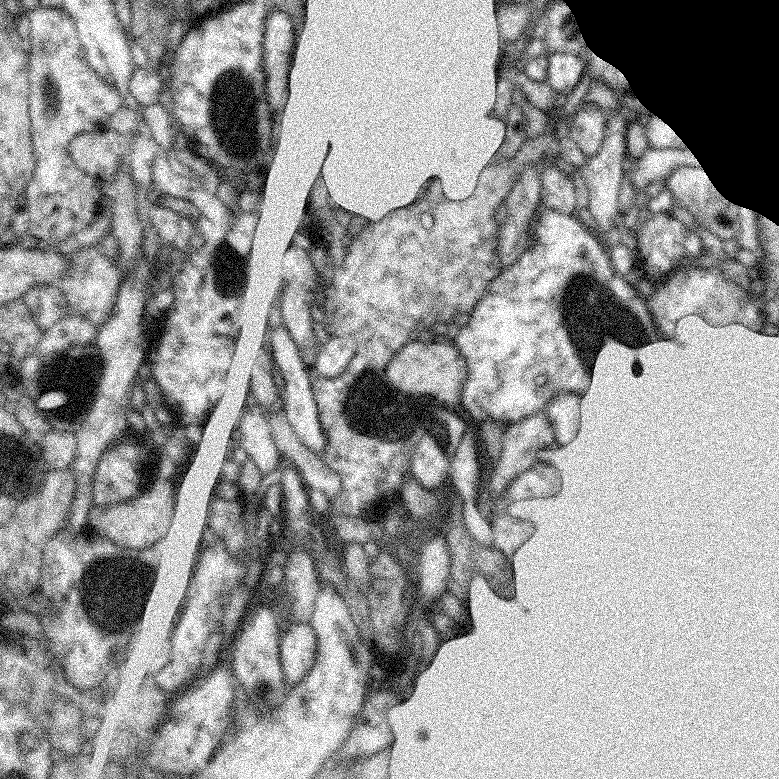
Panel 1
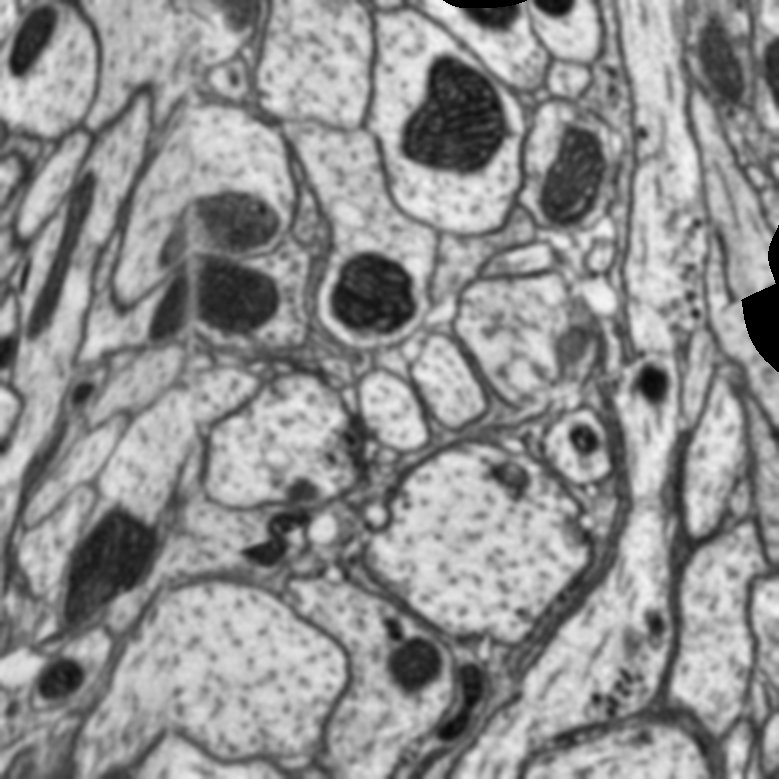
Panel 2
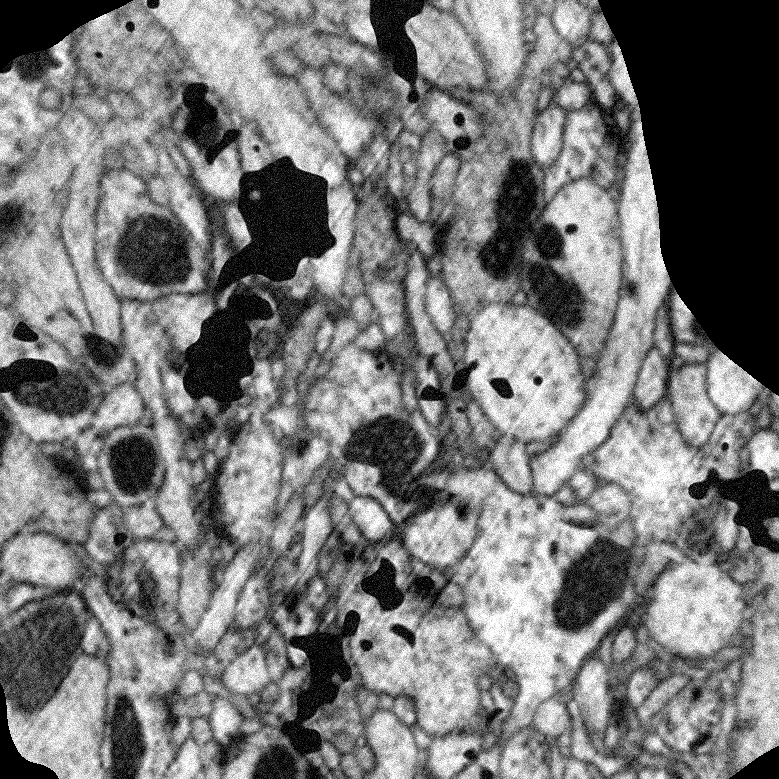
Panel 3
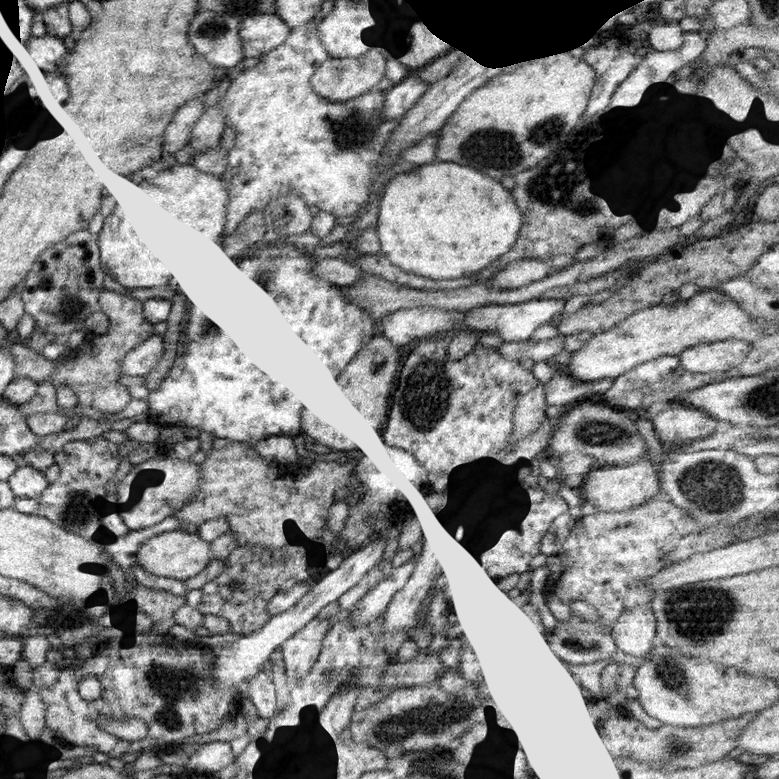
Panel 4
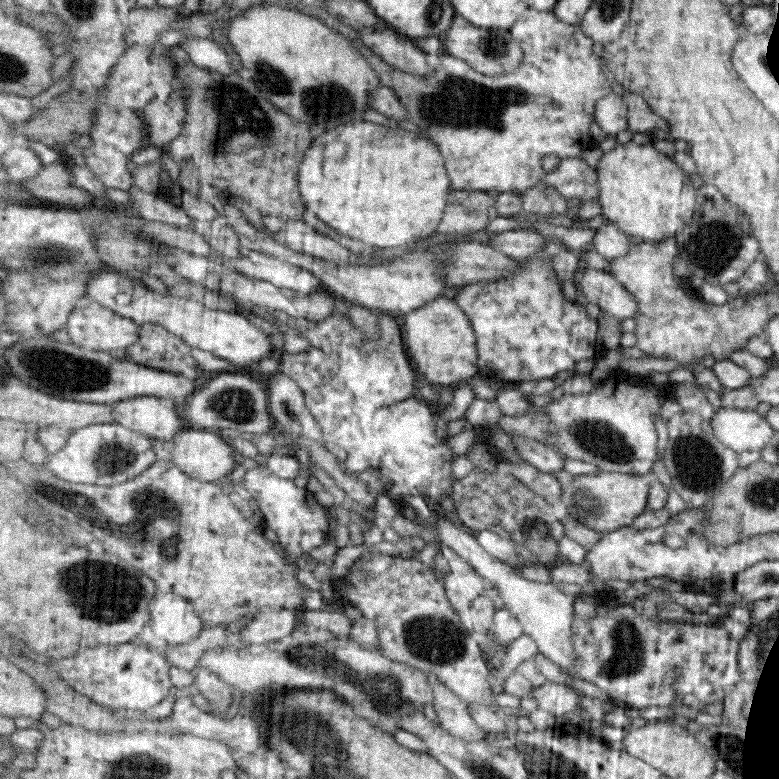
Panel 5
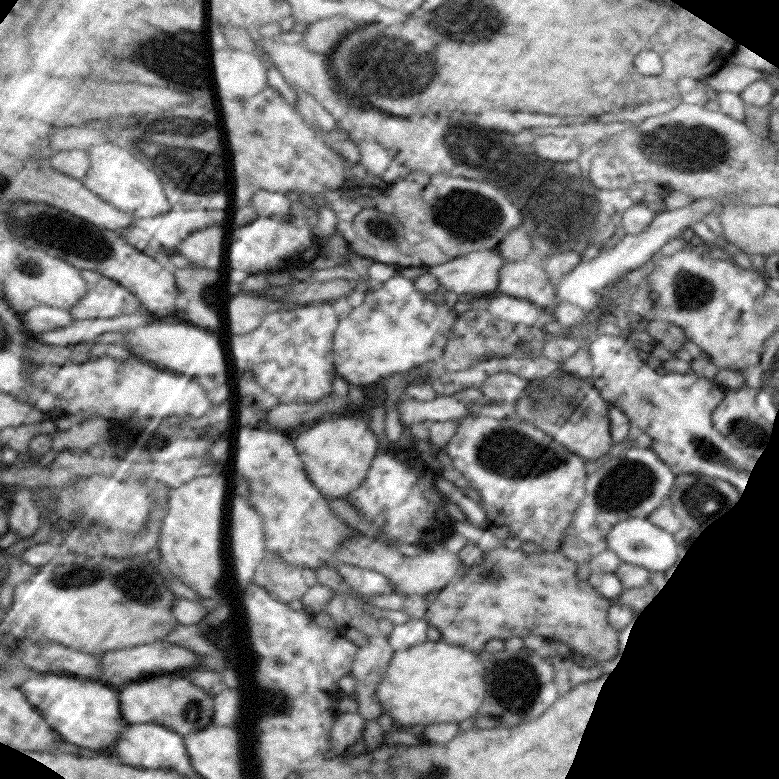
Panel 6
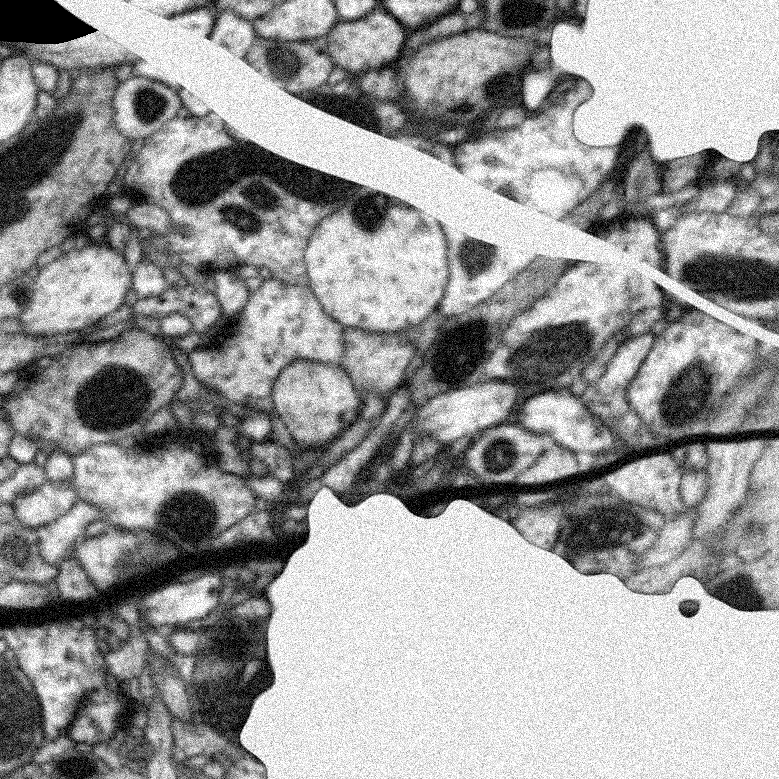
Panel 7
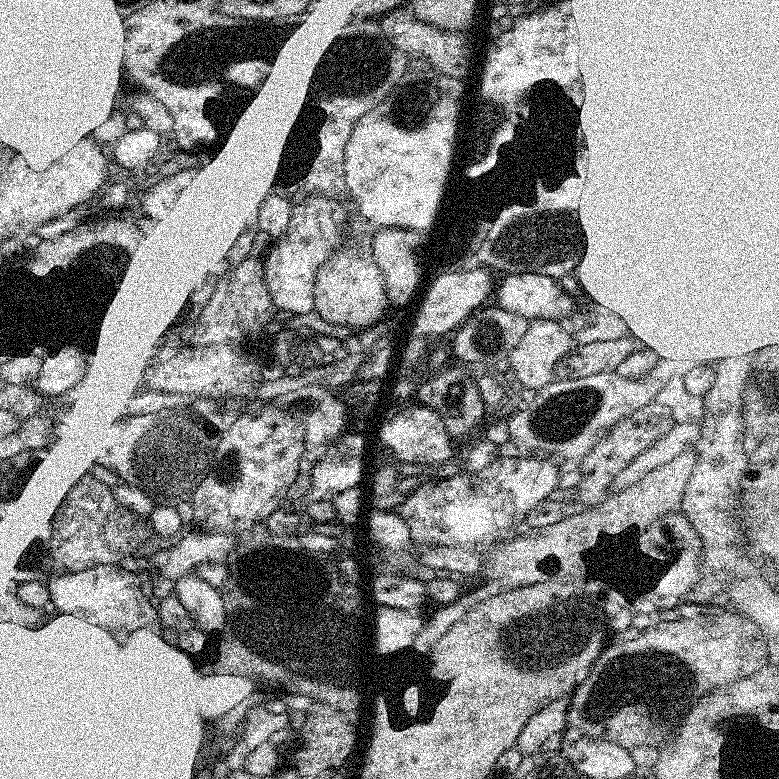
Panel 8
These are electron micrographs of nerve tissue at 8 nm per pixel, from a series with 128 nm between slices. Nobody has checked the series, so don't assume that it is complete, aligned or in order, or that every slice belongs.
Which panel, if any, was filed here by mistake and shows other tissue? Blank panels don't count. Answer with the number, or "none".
2

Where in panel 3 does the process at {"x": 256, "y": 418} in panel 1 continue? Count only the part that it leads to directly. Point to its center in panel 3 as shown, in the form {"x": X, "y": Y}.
{"x": 269, "y": 395}

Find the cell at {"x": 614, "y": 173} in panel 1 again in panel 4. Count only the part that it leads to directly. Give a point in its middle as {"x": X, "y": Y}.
{"x": 141, "y": 359}

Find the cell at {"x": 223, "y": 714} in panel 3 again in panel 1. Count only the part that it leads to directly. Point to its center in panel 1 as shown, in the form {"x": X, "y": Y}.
{"x": 148, "y": 146}

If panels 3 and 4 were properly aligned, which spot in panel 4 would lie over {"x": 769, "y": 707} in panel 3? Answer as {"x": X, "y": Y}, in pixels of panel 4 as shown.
{"x": 37, "y": 207}

